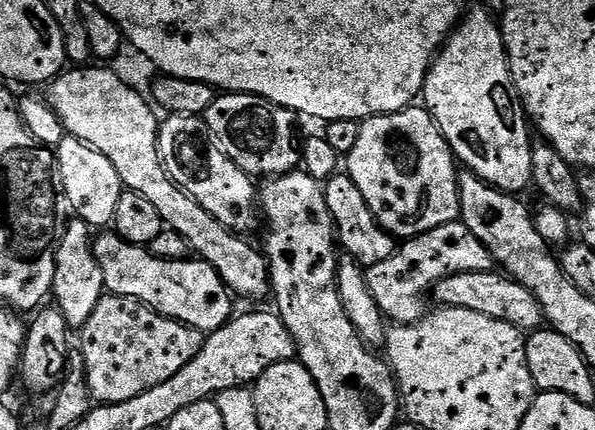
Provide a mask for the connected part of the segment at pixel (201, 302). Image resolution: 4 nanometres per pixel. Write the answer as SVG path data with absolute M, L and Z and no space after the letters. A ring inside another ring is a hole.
M117 233L100 234L103 235L95 238L95 255L97 264L101 264L101 276L107 294L136 298L153 307L158 314L184 322L194 330L220 330L226 322L231 321L233 295L209 263L202 260L170 262L167 258L152 254L146 246L134 246Z

